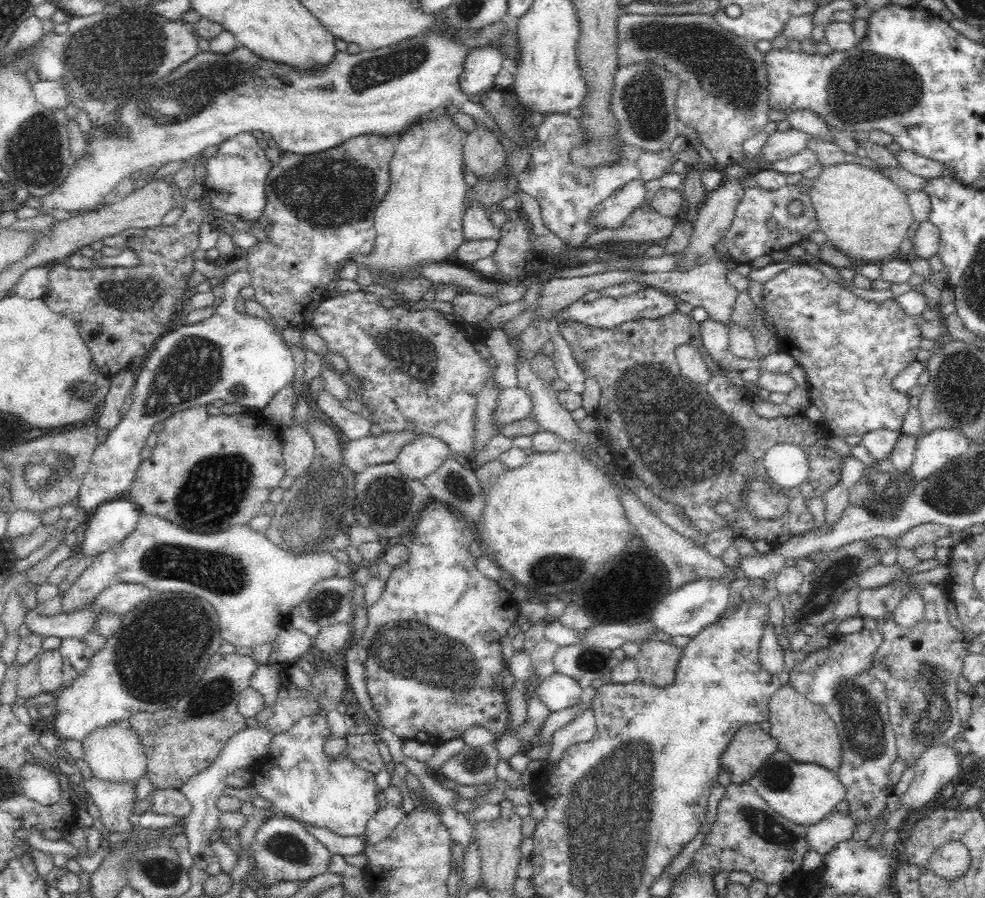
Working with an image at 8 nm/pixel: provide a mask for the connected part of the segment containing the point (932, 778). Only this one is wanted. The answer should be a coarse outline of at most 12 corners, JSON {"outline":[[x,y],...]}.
{"outline":[[950,745],[932,746],[917,761],[900,797],[911,812],[962,772]]}

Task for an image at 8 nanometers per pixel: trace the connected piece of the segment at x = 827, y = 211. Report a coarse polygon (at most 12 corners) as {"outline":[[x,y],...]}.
{"outline":[[860,164],[826,166],[808,193],[819,230],[852,260],[898,251],[905,191]]}

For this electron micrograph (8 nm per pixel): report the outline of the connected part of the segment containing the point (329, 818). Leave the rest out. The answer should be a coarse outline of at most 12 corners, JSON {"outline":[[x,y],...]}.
{"outline":[[323,712],[273,735],[268,817],[363,836],[375,774],[327,756]]}

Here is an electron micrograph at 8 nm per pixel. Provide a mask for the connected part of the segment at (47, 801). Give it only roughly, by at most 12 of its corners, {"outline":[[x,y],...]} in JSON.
{"outline":[[24,764],[18,773],[25,795],[50,806],[60,783],[49,767]]}

